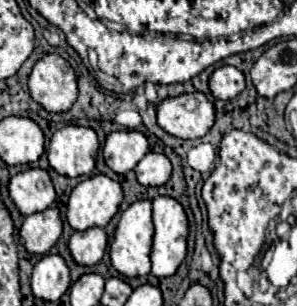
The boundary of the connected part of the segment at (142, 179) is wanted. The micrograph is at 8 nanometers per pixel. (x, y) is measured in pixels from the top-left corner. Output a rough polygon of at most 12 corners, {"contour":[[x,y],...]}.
{"contour":[[149,152],[135,166],[141,186],[163,186],[171,176],[165,154]]}

